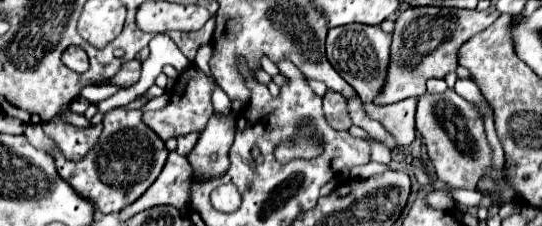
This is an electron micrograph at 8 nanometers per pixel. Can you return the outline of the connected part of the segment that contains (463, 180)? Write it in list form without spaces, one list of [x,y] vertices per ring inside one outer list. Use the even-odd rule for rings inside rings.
[[[453,89],[439,95],[421,95],[417,105],[417,131],[425,139],[427,155],[435,167],[437,179],[451,187],[493,191],[497,171],[491,165],[491,147],[485,139],[485,129],[479,111],[461,99]]]

